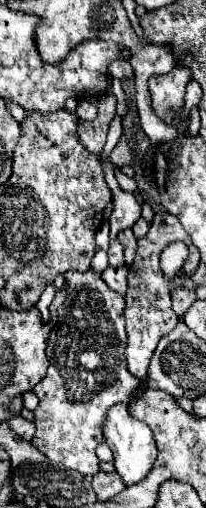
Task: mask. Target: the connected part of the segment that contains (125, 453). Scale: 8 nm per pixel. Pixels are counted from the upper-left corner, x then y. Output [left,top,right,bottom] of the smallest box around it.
[104,402,156,486]

